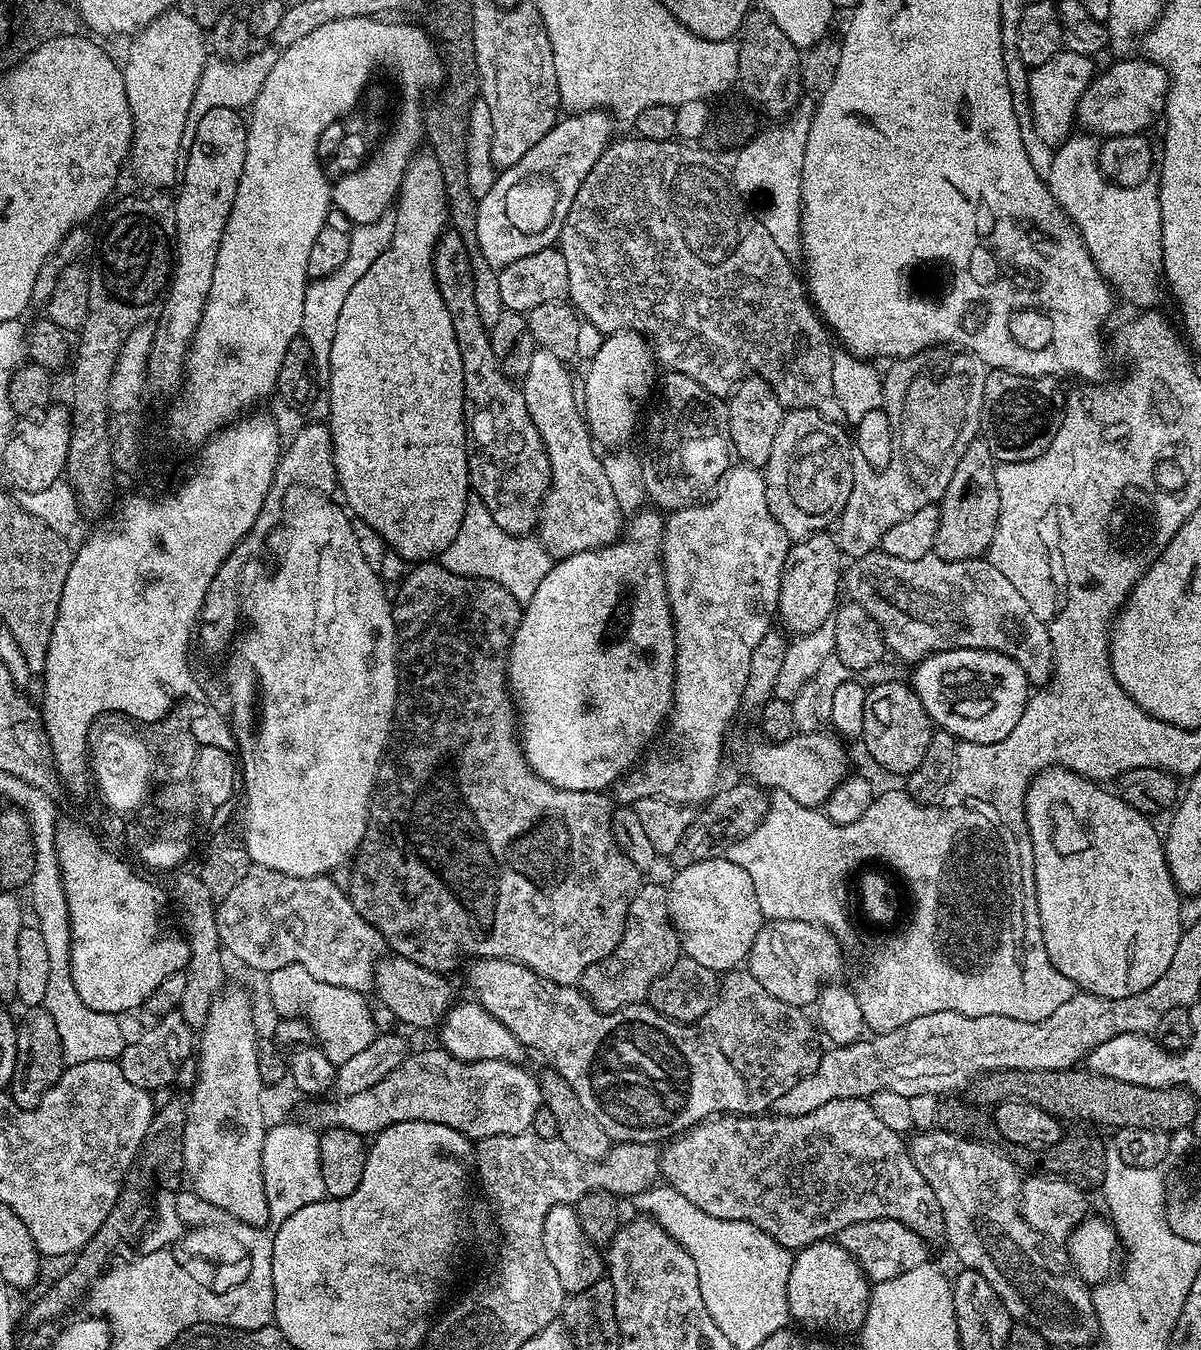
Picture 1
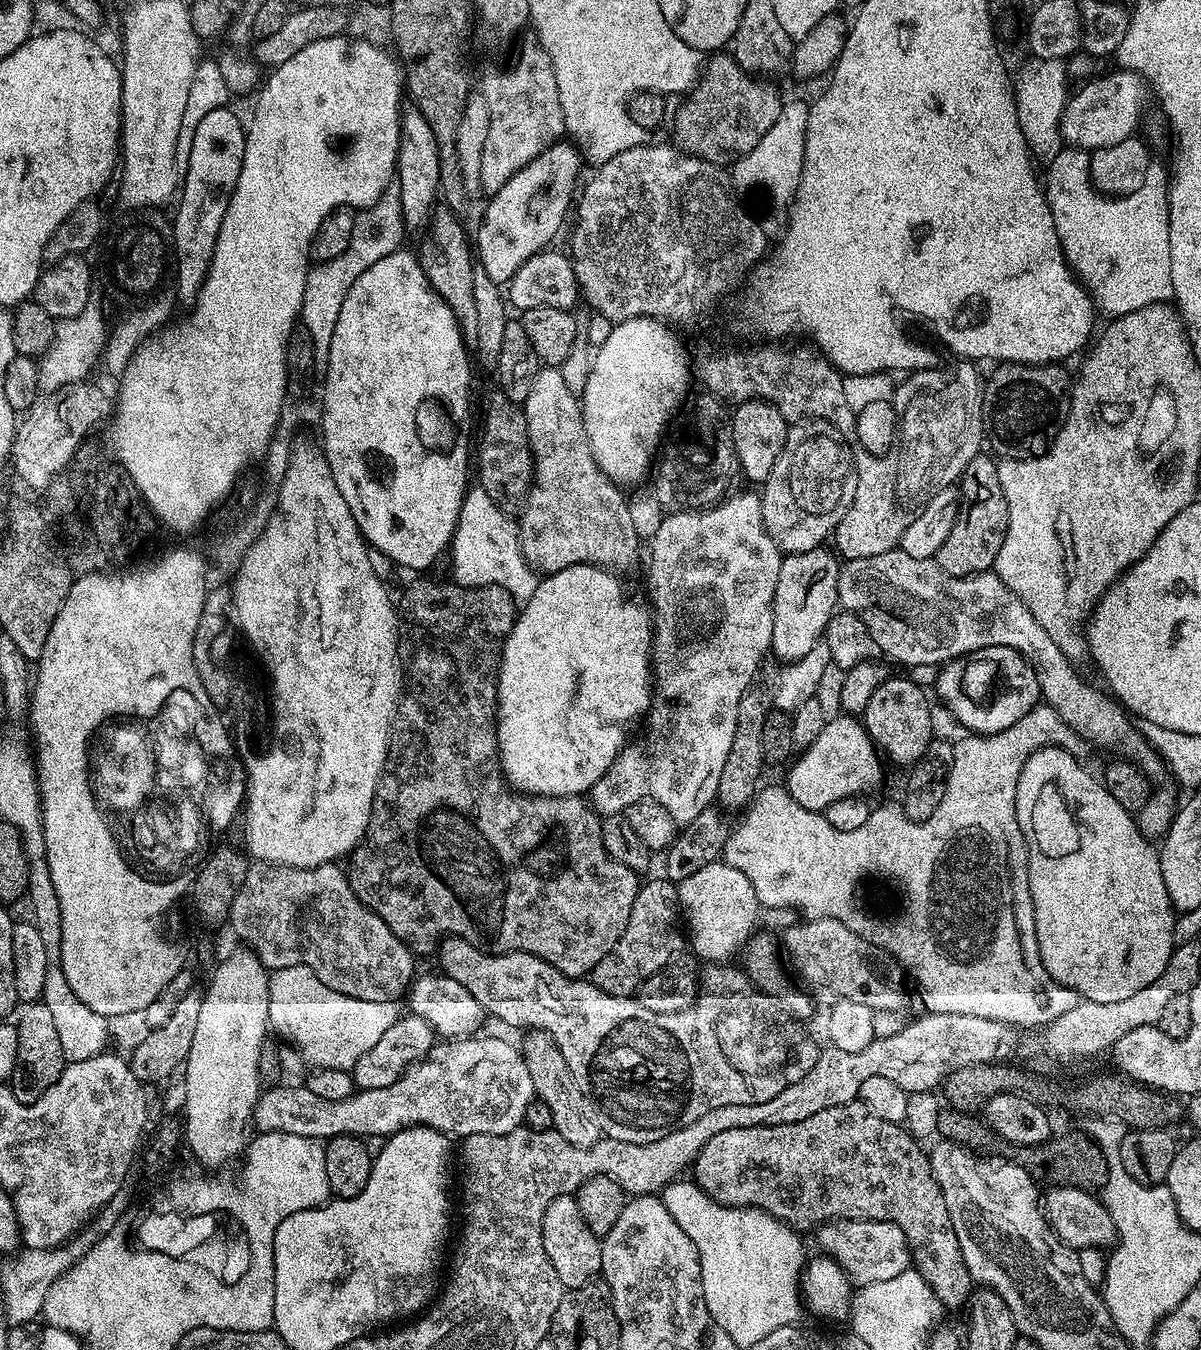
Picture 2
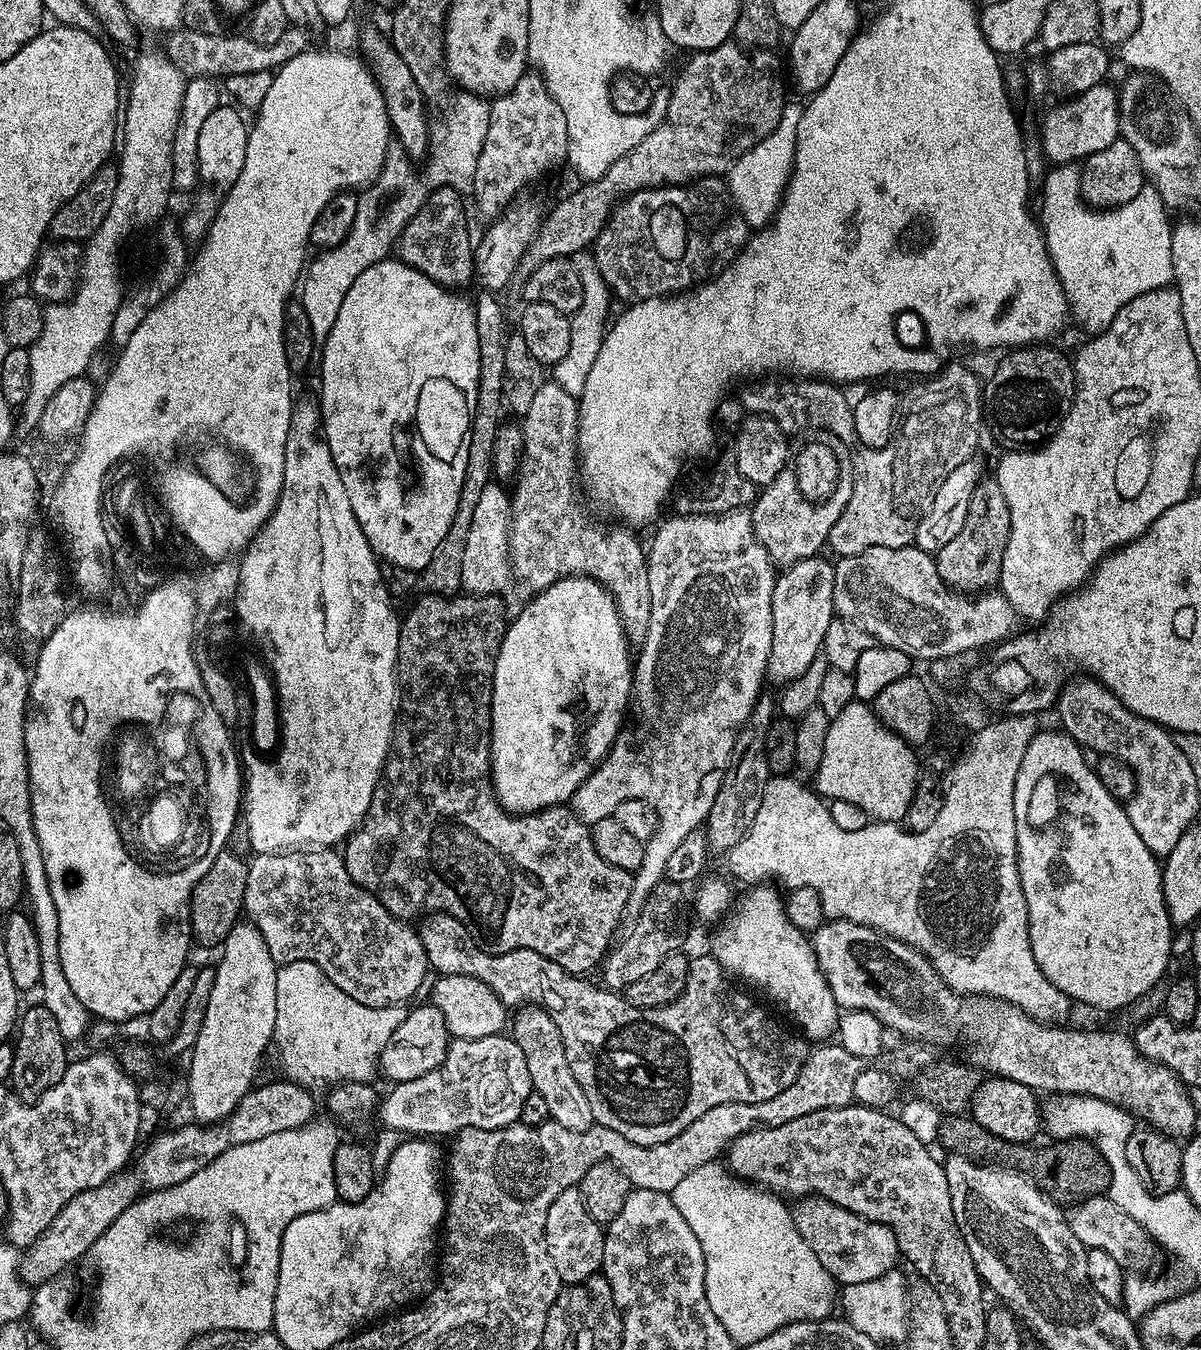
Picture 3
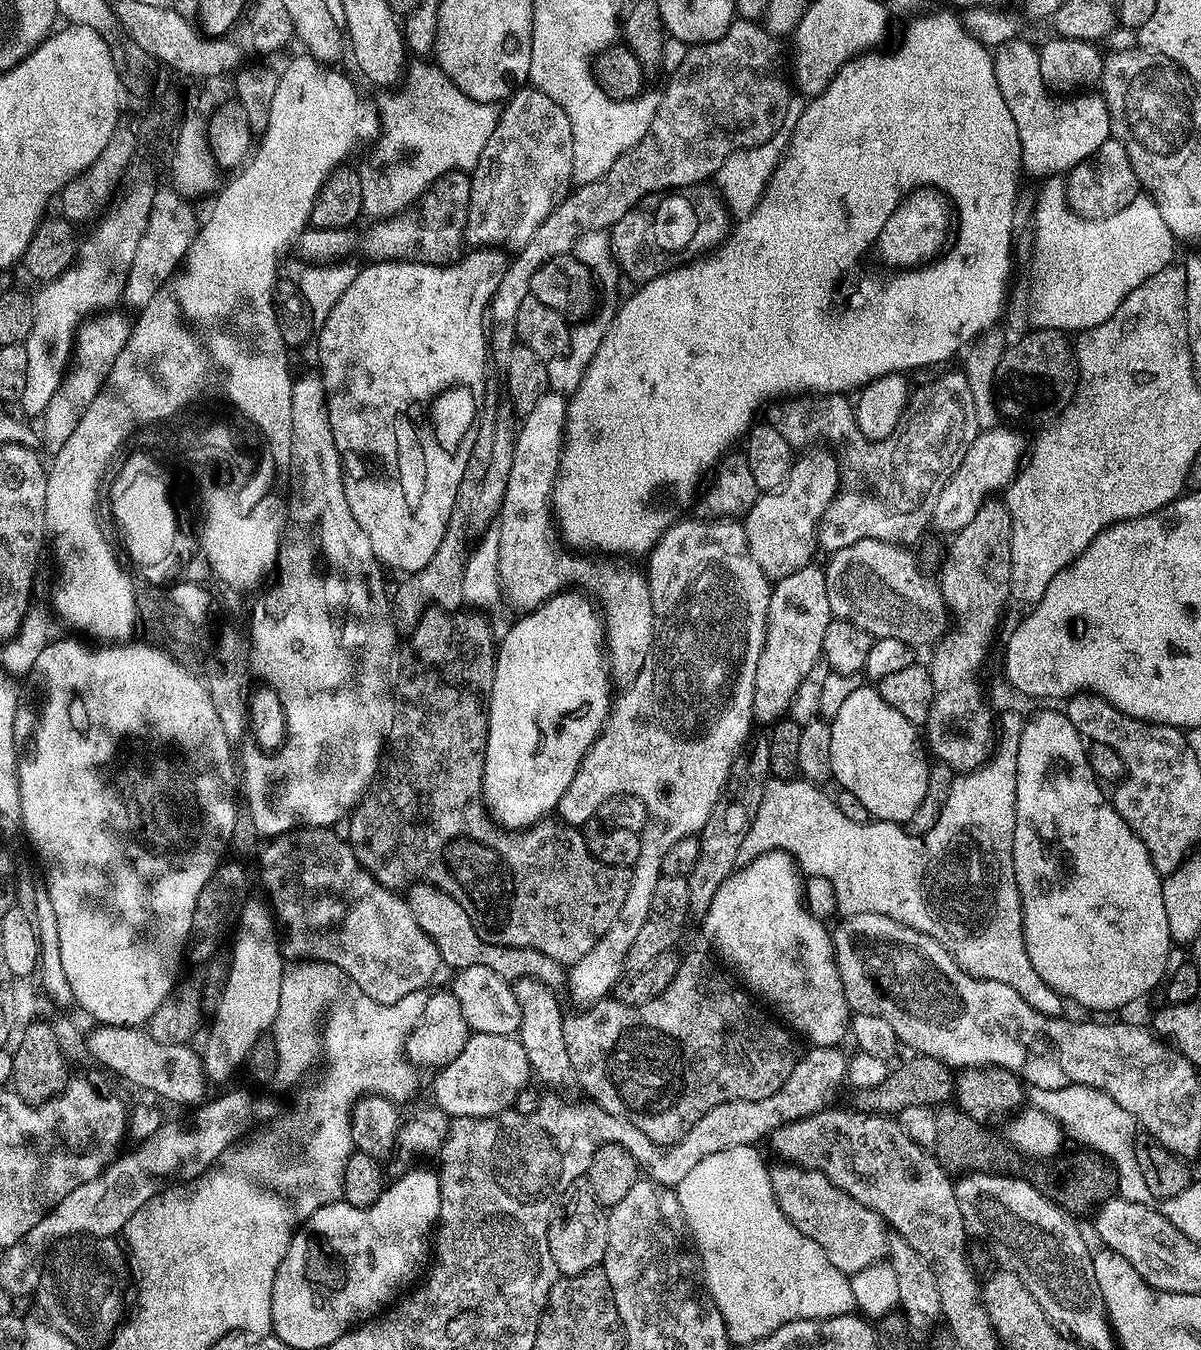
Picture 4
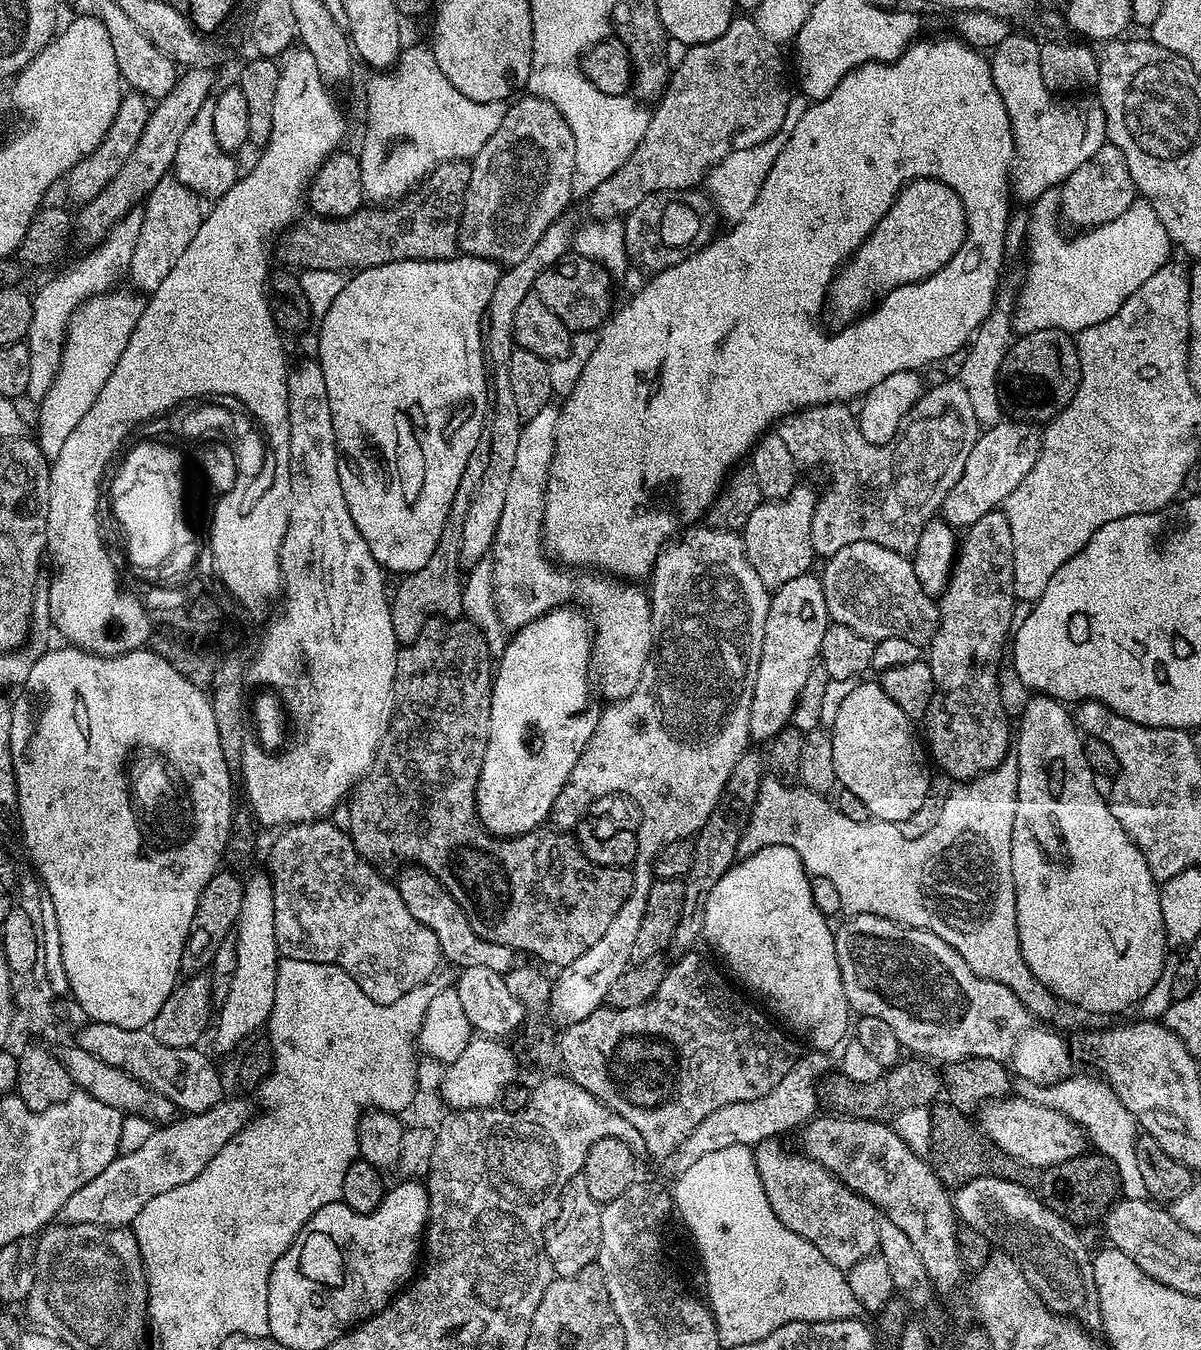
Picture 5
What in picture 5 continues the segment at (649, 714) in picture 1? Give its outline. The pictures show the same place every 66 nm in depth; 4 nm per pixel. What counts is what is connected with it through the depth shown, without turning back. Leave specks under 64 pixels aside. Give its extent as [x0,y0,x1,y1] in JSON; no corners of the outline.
[476,606,602,838]

